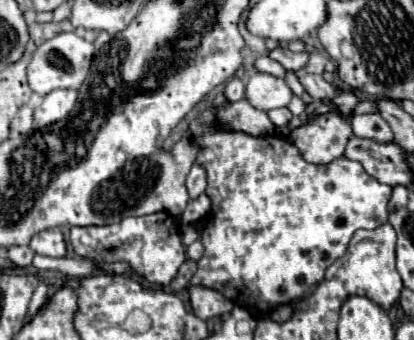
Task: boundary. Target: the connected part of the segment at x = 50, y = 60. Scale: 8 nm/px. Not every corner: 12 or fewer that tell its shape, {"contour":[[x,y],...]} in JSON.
{"contour":[[76,33],[44,41],[28,65],[30,89],[80,89],[94,45]]}

